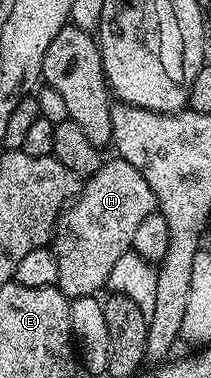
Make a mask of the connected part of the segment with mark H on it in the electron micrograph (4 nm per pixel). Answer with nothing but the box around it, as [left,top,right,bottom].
[52,157,155,300]

